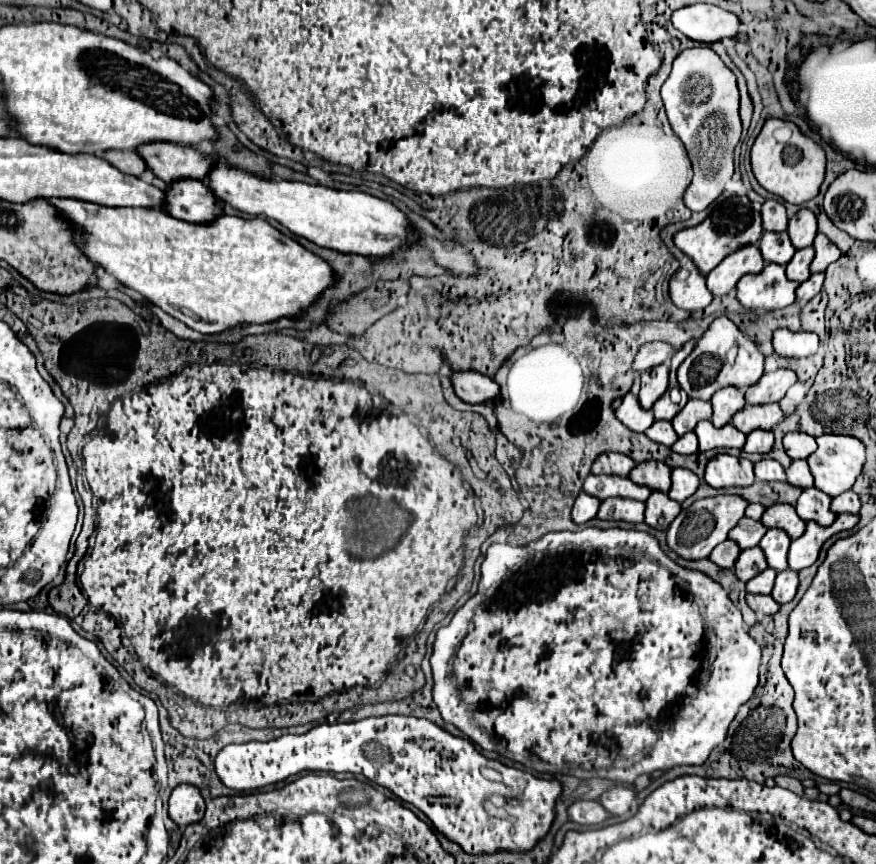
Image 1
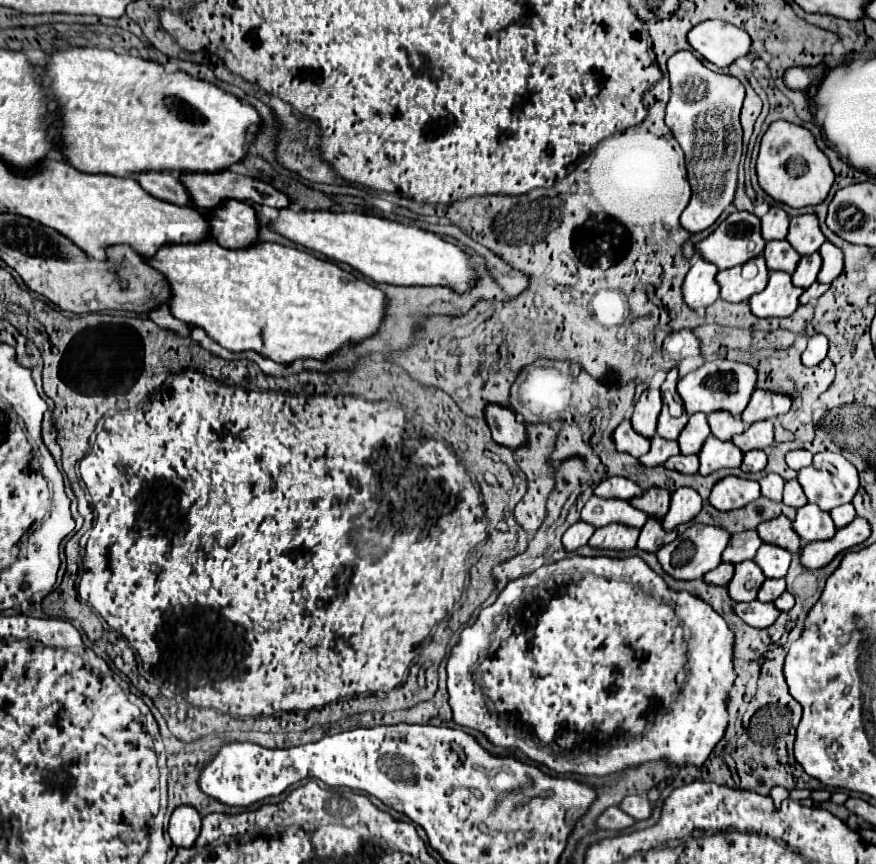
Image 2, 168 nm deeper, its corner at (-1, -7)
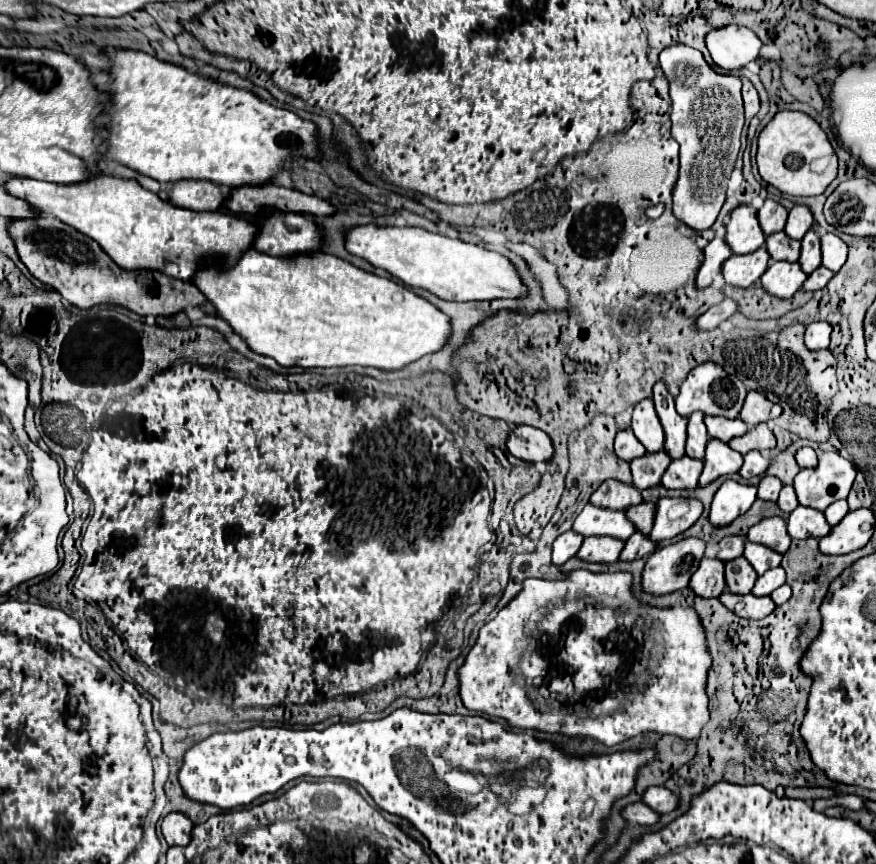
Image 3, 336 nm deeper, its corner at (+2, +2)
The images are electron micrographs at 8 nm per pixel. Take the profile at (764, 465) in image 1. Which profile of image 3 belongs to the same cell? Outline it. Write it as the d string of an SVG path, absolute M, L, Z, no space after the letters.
M764 476L762 482L758 484L758 498L768 500L768 502L776 502L780 488L782 488L782 482L776 476Z

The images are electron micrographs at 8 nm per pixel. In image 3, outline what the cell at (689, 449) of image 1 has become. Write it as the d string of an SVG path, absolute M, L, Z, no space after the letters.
M684 456L684 460L672 460L668 472L664 474L662 486L666 490L692 490L698 486L702 474L702 462Z

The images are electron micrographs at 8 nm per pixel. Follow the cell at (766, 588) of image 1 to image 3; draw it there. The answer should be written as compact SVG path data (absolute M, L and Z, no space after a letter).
M782 566L778 568L772 568L768 572L764 572L762 576L758 576L754 588L752 588L752 594L754 596L770 596L778 586L782 586L786 582L786 572Z

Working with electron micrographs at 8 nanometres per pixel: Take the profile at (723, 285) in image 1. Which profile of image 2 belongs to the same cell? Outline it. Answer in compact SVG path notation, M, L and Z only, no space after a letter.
M759 255L753 261L759 263L759 273L753 279L745 279L741 275L741 265L735 265L731 269L717 273L715 281L721 287L721 299L723 301L727 301L727 303L747 301L753 293L759 293L763 287L767 287L769 271L767 271L767 265L765 265L765 257Z

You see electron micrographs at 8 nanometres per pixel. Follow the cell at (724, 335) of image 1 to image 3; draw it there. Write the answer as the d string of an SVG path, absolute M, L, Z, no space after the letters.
M700 364L694 368L688 378L680 386L680 394L676 398L676 410L680 416L688 418L692 412L700 410L710 416L724 416L724 418L738 418L740 408L746 398L746 388L736 376L728 376L724 368L718 364Z

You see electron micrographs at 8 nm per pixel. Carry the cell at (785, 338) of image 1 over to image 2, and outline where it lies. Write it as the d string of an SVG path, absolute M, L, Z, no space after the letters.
M813 335L807 343L807 349L803 351L803 365L813 367L821 363L827 357L827 337L825 335Z

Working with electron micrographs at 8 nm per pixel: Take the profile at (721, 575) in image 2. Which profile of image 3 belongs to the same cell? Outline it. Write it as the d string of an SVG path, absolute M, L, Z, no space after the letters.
M702 558L700 568L692 574L688 588L700 598L718 598L724 588L724 562L716 558Z

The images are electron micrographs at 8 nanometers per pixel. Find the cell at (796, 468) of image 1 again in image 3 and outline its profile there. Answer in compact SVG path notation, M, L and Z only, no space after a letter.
M784 486L776 504L778 504L778 508L780 508L782 512L790 514L790 512L798 506L798 498L796 498L796 494L794 494L794 488L792 488L792 486Z

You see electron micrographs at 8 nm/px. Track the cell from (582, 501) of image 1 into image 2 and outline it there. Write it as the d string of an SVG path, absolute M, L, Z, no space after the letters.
M579 519L579 521L573 523L573 525L565 531L565 535L563 535L563 545L565 545L565 549L567 549L567 551L575 551L577 547L585 545L585 543L589 541L589 537L593 535L593 531L595 531L595 527L593 527L591 523Z

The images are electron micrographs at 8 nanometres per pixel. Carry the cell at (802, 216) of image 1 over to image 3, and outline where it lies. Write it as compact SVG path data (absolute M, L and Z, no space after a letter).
M794 206L788 214L788 222L784 232L794 238L794 240L802 240L804 234L812 228L812 212L806 206Z

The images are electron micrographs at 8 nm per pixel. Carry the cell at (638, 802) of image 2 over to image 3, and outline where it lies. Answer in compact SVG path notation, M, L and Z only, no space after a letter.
M652 786L646 790L642 802L660 814L668 814L678 808L678 794L674 794L672 790L668 790L664 786Z

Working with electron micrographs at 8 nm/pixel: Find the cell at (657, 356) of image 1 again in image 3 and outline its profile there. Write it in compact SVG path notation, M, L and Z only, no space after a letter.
M726 298L726 300L722 300L716 306L712 306L708 312L704 312L698 318L698 328L700 330L714 330L722 322L726 322L732 314L736 314L736 312L738 312L738 302L732 300L732 298Z

